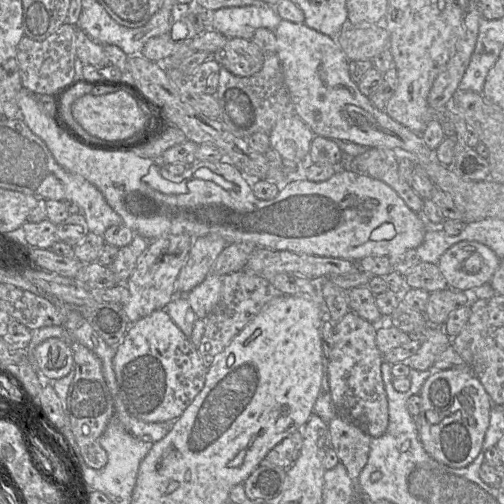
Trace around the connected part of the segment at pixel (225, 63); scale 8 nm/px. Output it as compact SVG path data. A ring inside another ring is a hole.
M230 38L213 54L222 67L239 77L257 74L263 67L263 55L252 40Z

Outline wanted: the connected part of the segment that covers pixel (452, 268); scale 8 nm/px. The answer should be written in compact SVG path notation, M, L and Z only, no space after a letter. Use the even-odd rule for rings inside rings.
M465 240L450 247L437 265L449 288L464 291L489 283L500 261L488 246Z

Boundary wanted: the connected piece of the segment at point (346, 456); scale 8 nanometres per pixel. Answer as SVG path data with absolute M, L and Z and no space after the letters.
M338 415L329 422L328 428L332 448L347 470L355 490L355 498L361 496L358 478L368 461L372 438Z

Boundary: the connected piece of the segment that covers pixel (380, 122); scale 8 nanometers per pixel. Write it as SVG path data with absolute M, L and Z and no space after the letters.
M281 20L275 30L277 53L282 67L285 85L293 102L295 113L307 124L315 136L332 140L352 142L367 148L400 148L417 157L417 167L425 170L432 162L439 162L436 150L430 149L421 137L392 119L385 111L377 109L370 98L363 95L349 74L349 62L339 44L337 36L324 35L306 24Z

